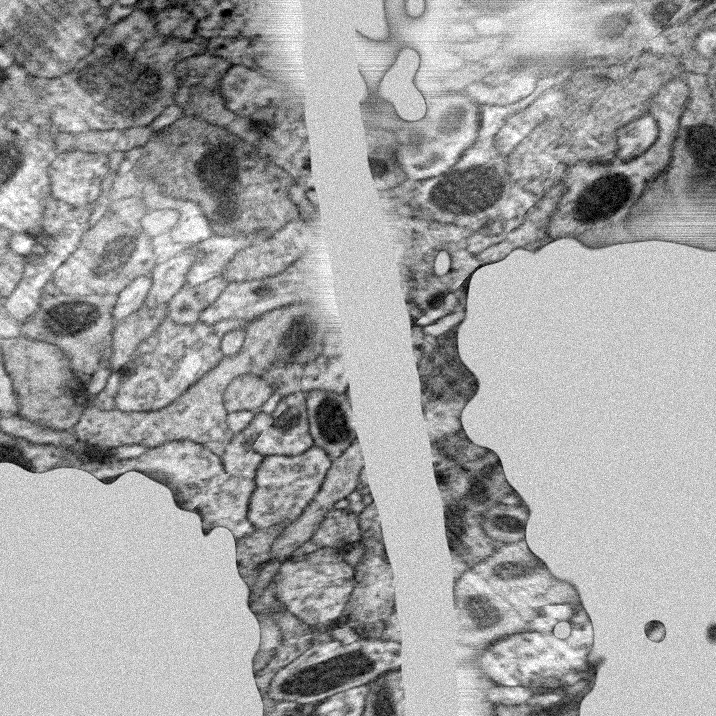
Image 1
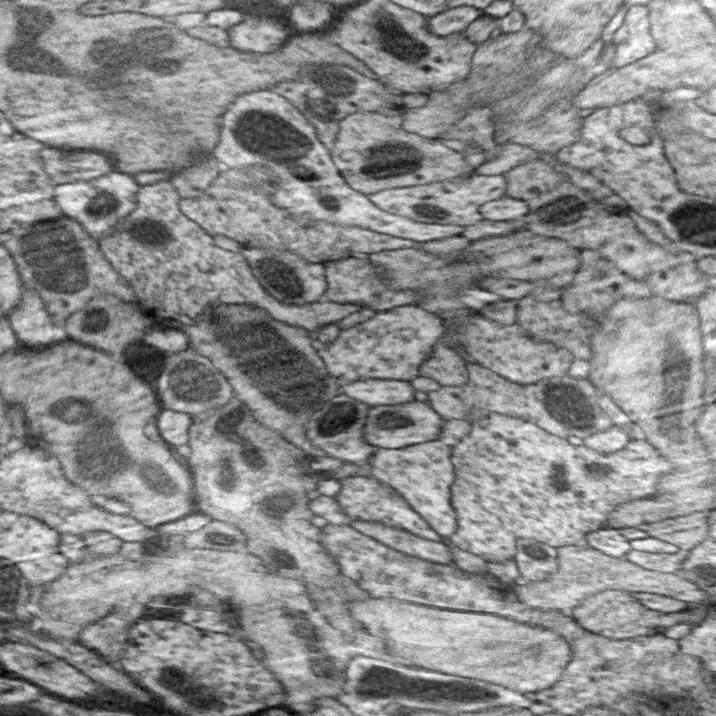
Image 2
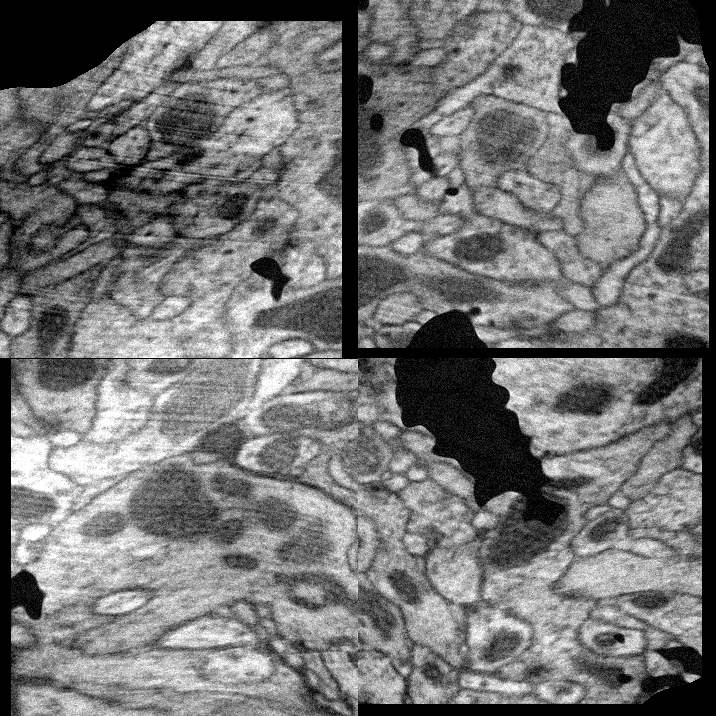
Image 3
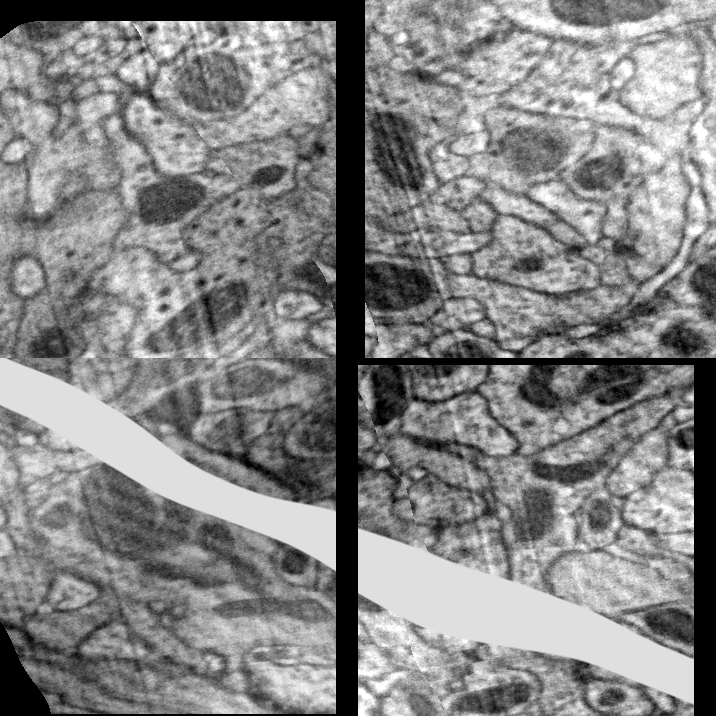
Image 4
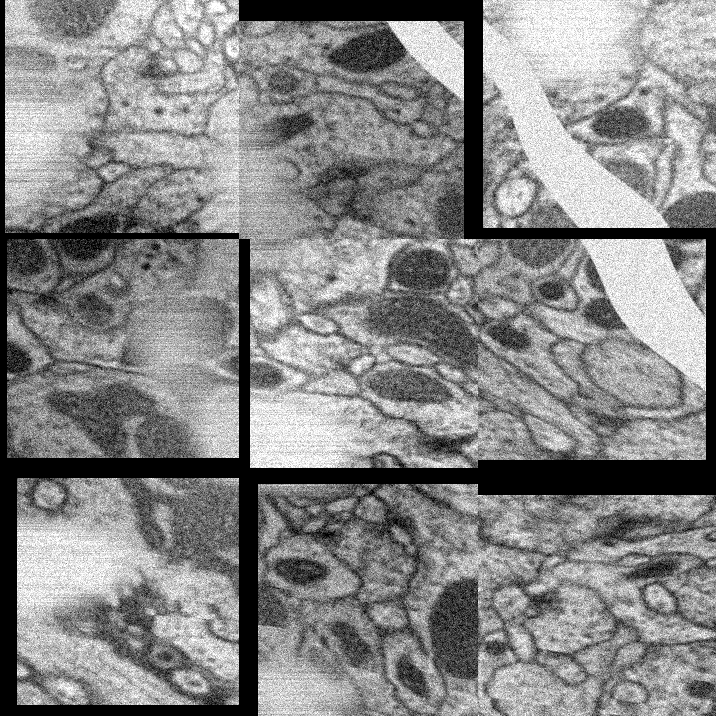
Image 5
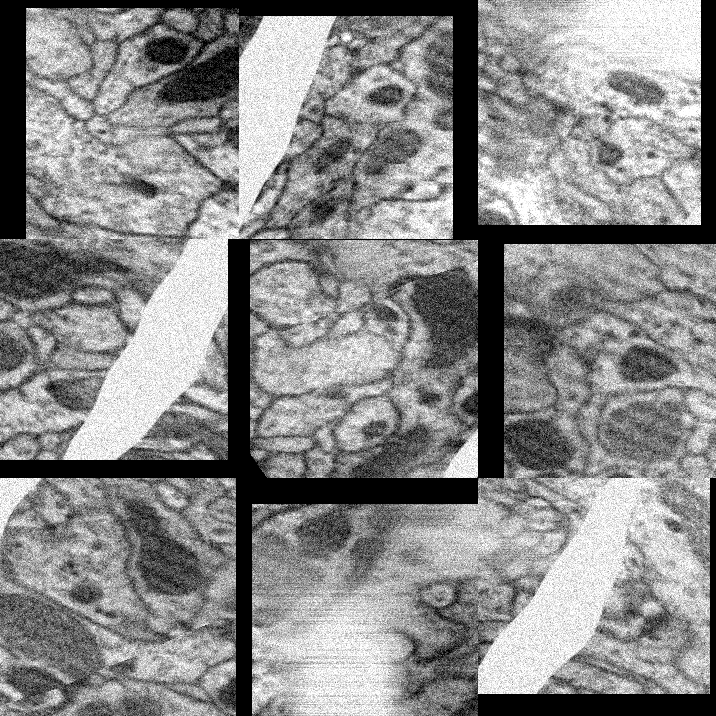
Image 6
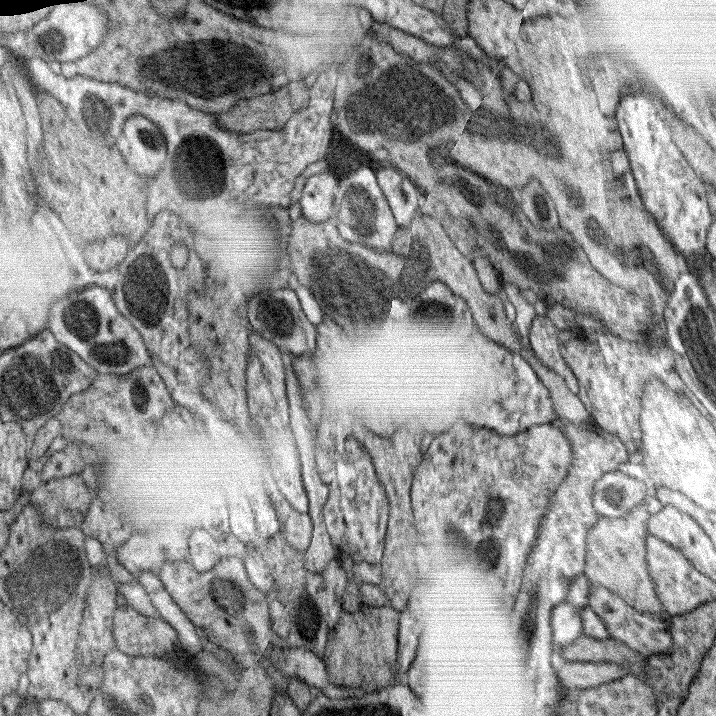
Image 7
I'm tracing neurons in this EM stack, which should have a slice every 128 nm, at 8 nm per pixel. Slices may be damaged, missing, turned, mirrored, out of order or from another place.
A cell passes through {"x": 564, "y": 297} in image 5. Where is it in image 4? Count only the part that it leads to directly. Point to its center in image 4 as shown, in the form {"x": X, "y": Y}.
{"x": 585, "y": 219}

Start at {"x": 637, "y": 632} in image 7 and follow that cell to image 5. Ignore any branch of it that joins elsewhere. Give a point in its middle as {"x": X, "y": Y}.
{"x": 621, "y": 586}

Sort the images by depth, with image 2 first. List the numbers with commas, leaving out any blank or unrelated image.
2, 7, 1, 4, 3, 6, 5

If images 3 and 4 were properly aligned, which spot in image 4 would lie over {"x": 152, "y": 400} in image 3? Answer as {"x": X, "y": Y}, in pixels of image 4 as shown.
{"x": 128, "y": 358}

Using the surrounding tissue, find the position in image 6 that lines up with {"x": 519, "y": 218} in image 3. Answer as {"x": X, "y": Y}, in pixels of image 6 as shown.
{"x": 135, "y": 26}

